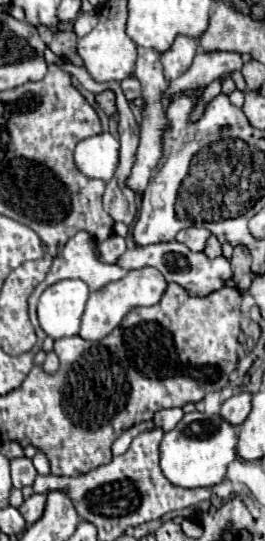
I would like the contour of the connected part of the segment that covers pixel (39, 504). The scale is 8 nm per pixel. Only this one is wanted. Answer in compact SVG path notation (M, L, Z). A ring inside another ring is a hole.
M34 493L30 499L24 501L24 505L18 511L26 519L26 523L32 525L32 523L36 523L40 519L40 515L44 515L44 507L46 507L46 495Z

